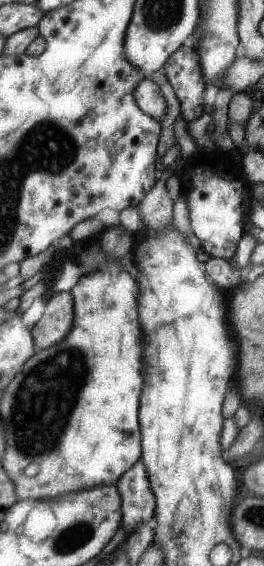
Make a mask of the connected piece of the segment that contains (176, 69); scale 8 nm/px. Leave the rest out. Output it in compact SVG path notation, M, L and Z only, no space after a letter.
M183 44L162 67L163 74L179 102L181 118L186 123L198 119L204 113L202 93L205 92L205 84L194 49Z

